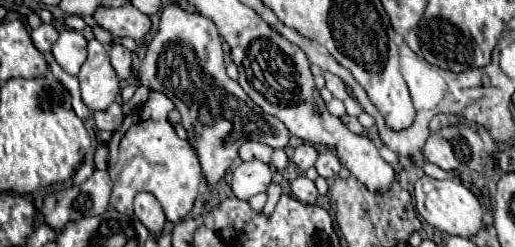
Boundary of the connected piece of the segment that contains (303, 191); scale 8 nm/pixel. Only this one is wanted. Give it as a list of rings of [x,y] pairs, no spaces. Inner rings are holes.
[[[297,176],[291,182],[291,192],[303,204],[315,204],[315,200],[317,200],[317,188],[307,176]]]

